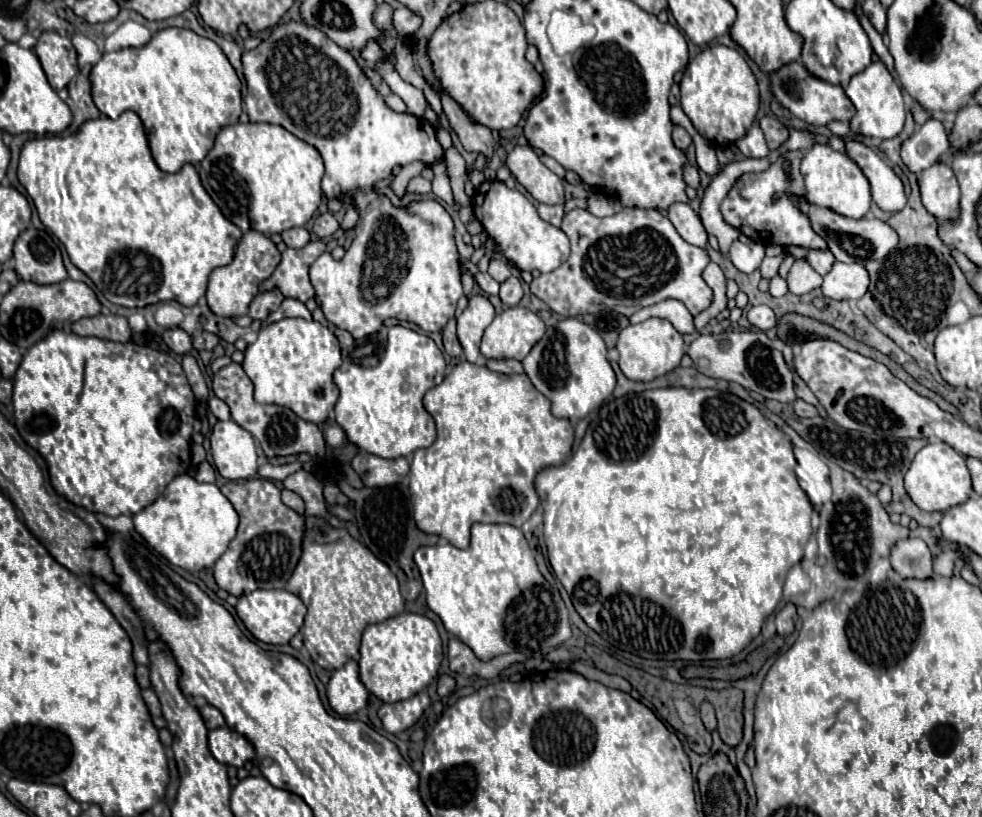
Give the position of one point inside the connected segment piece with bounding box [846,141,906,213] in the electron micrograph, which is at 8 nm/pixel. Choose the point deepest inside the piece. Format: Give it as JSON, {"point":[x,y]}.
{"point":[887,190]}

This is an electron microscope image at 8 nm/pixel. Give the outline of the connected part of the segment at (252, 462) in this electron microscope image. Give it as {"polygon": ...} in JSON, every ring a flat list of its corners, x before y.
{"polygon":[[218,421,210,435,212,459,226,479,250,479,258,471,258,453,252,435,238,423]]}

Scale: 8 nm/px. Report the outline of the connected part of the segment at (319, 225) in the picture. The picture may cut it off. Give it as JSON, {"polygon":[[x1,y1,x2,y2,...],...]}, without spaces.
{"polygon":[[324,213,324,215,318,215,316,221,314,221,314,233,324,239,324,237,330,237,332,233,338,231,338,221,334,219,332,213]]}

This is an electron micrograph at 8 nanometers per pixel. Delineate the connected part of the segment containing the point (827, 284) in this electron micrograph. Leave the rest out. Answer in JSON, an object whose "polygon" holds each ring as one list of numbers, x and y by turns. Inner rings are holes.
{"polygon":[[834,261,832,269,822,277,822,293,830,299,860,299,868,291,868,271,858,263]]}

